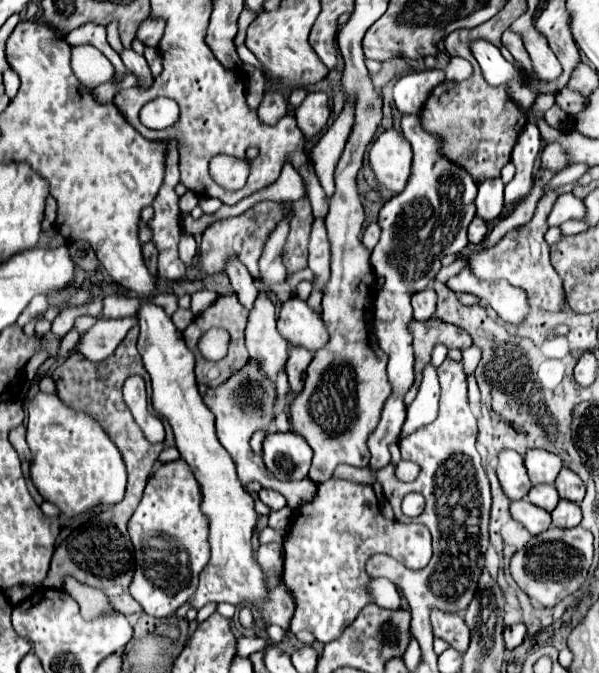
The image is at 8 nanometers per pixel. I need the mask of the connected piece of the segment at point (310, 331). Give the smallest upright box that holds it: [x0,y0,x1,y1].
[278,300,328,352]

